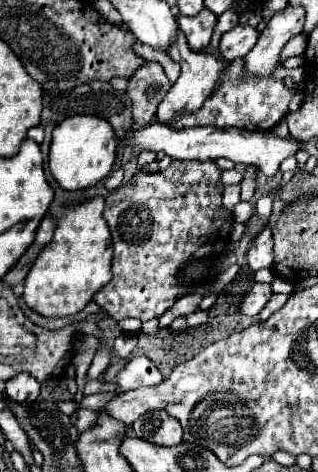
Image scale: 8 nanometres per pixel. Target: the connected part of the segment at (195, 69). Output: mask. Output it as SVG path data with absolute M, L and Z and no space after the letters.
M182 30L176 32L176 40L172 42L172 46L168 46L168 56L172 60L178 60L178 64L182 66L182 74L176 80L176 84L170 88L170 92L166 94L166 98L162 100L162 104L158 106L158 118L160 118L160 122L170 122L172 116L176 112L180 112L180 110L186 110L186 112L198 110L204 104L204 100L212 94L212 90L216 86L216 80L220 78L222 70L226 68L226 60L218 58L216 54L192 52L190 46L188 46L188 42L186 42L186 36L182 34Z

